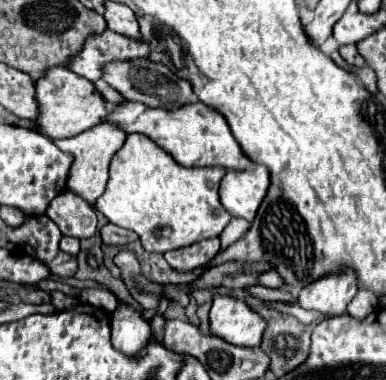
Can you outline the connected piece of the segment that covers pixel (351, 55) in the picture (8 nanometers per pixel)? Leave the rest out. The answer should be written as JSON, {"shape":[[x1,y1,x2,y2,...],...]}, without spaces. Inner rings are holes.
{"shape":[[353,43,353,45,341,45,339,47,339,53,341,53,341,57,345,57,345,61,347,63,351,63,351,65,357,65,357,67,361,67,361,65,365,65,365,59,361,59,357,53,357,45]]}

